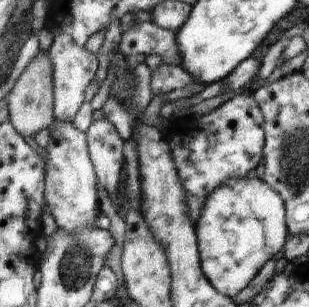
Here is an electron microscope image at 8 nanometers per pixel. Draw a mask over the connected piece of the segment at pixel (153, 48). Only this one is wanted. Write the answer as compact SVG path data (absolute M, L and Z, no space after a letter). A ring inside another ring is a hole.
M135 22L135 26L122 35L119 50L126 58L139 54L160 55L163 63L180 66L183 63L177 44L177 33L150 22Z

